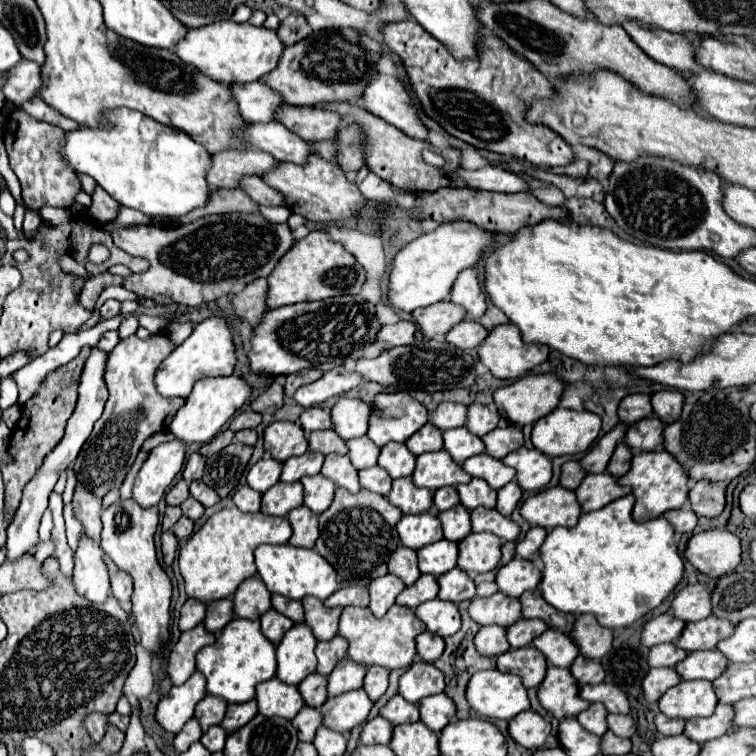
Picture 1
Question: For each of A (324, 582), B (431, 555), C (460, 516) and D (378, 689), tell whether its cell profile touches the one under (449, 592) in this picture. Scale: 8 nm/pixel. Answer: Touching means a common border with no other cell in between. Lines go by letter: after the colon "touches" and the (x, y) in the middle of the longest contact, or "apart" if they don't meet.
A: apart
B: touches (447, 571)
C: apart
D: apart

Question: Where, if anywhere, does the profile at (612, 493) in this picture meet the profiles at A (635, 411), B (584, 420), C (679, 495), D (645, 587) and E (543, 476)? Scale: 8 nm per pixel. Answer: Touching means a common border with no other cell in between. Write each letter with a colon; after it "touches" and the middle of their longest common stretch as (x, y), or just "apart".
A: apart
B: apart
C: touches (625, 485)
D: touches (607, 504)
E: apart

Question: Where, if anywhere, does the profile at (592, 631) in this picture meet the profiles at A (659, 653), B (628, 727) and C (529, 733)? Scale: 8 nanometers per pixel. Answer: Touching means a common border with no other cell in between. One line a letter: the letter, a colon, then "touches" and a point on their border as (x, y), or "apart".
A: apart
B: apart
C: apart

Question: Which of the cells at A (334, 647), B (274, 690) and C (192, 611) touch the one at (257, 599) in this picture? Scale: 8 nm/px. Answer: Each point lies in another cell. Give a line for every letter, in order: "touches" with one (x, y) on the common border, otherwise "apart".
A: apart
B: apart
C: apart

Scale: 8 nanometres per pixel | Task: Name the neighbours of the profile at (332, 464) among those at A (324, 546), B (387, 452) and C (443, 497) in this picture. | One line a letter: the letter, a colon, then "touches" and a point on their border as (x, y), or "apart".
A: touches (348, 490)
B: apart
C: apart

